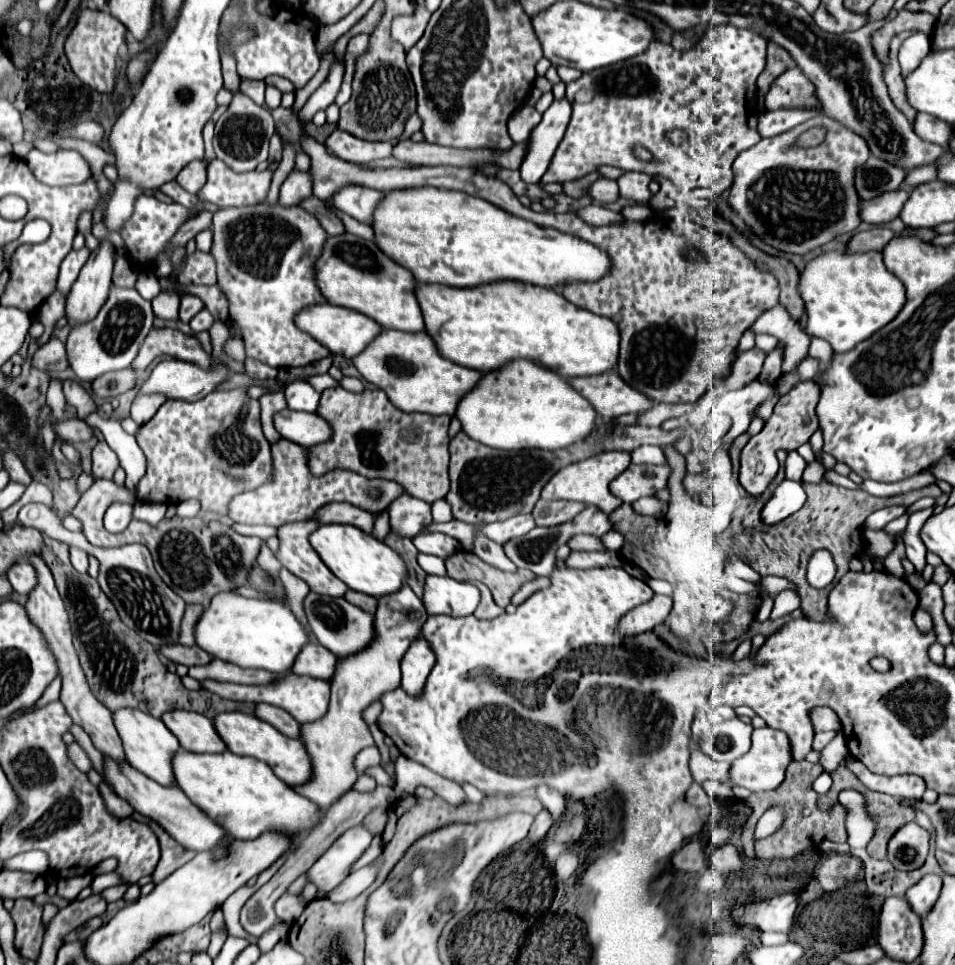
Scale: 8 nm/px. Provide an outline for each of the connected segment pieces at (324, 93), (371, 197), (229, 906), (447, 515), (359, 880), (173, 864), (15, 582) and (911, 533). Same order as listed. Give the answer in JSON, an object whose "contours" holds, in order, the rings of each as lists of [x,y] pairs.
{"contours":[[[[338,59],[334,61],[332,69],[330,69],[330,75],[328,79],[312,93],[312,97],[306,101],[306,105],[302,107],[298,119],[300,121],[310,121],[314,117],[316,111],[320,109],[326,109],[328,105],[334,103],[338,91],[340,91],[340,85],[342,85],[342,75],[344,75],[344,67],[338,63]]],[[[344,187],[340,193],[336,193],[332,197],[332,201],[340,211],[370,225],[374,211],[380,205],[380,201],[384,199],[384,195],[386,193],[368,189],[368,187]]],[[[258,875],[258,883],[254,885],[254,887],[248,887],[248,885],[244,885],[244,887],[240,887],[232,897],[228,897],[226,901],[224,901],[224,905],[220,907],[222,909],[222,913],[224,913],[224,919],[226,919],[226,925],[228,925],[228,933],[232,935],[232,937],[242,937],[242,939],[248,939],[252,945],[256,945],[258,943],[258,937],[256,935],[250,935],[248,931],[244,933],[244,929],[242,929],[242,925],[240,925],[240,909],[242,909],[242,905],[248,901],[248,897],[258,889],[258,887],[262,887],[266,881],[268,881],[270,877],[268,875]]],[[[440,499],[436,503],[432,503],[432,517],[436,519],[436,523],[446,523],[452,521],[452,507],[448,505],[446,499]]],[[[366,865],[362,869],[358,869],[356,873],[352,873],[346,881],[340,883],[340,887],[336,887],[334,891],[328,893],[328,899],[334,903],[344,903],[350,899],[356,899],[362,891],[366,891],[378,877],[378,865]]],[[[162,829],[162,833],[158,833],[158,839],[160,839],[160,847],[162,847],[162,857],[160,857],[158,867],[152,873],[152,881],[154,883],[164,881],[168,875],[172,875],[172,871],[176,871],[188,859],[194,857],[188,849],[184,849],[182,845],[178,845],[164,829]]],[[[16,561],[8,573],[6,573],[12,589],[16,593],[22,593],[22,595],[28,595],[32,591],[32,585],[36,585],[36,573],[34,573],[34,567],[26,561]]],[[[907,527],[903,532],[906,555],[911,557],[911,562],[916,569],[923,569],[926,565],[927,549],[922,542],[920,535],[916,535],[916,527]]]]}

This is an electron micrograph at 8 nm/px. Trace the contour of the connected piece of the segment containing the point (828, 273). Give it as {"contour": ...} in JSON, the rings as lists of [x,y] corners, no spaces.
{"contour":[[[822,253],[800,273],[800,295],[808,313],[808,335],[826,339],[834,353],[846,353],[886,327],[906,303],[904,283],[884,265],[882,253]]]}

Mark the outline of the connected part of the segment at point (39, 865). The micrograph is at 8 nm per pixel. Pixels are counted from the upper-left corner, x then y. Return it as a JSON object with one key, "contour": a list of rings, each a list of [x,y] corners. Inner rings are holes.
{"contour":[[[26,851],[12,859],[8,859],[5,870],[30,871],[38,875],[46,875],[50,871],[48,855],[44,851]]]}

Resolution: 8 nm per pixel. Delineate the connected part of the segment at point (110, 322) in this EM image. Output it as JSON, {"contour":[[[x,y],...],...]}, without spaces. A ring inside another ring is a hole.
{"contour":[[[112,285],[110,297],[102,305],[100,313],[92,321],[74,327],[68,335],[66,353],[70,369],[74,371],[76,379],[82,383],[90,383],[104,373],[130,367],[140,345],[144,343],[144,337],[152,329],[152,323],[154,313],[148,299],[144,299],[136,289],[122,289]]]}

